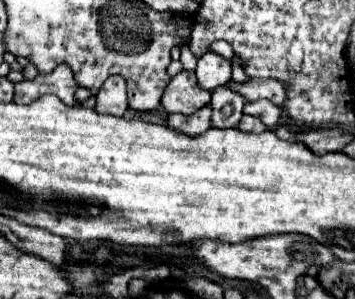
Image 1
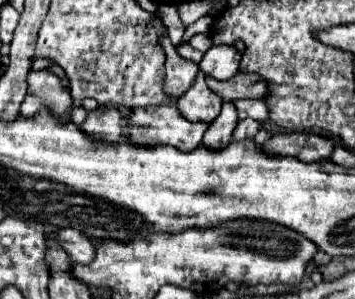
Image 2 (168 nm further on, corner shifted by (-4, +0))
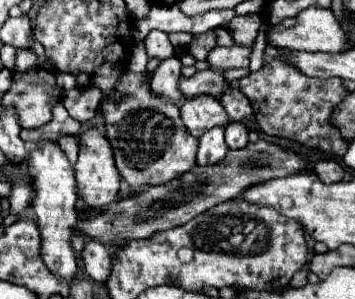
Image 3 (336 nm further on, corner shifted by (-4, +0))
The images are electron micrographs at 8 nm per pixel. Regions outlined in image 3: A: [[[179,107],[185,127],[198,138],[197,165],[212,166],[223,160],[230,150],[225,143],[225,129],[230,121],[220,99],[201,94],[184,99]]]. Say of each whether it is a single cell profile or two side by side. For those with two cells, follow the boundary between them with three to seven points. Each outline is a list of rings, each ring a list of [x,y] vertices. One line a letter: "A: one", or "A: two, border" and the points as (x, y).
A: two, border (225, 125), (215, 125), (198, 138)

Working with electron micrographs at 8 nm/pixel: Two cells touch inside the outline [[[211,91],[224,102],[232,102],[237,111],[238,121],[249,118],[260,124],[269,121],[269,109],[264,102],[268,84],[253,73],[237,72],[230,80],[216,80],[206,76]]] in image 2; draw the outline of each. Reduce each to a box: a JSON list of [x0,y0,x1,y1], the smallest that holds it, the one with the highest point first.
[[206,72,268,102],[232,99,269,124]]

